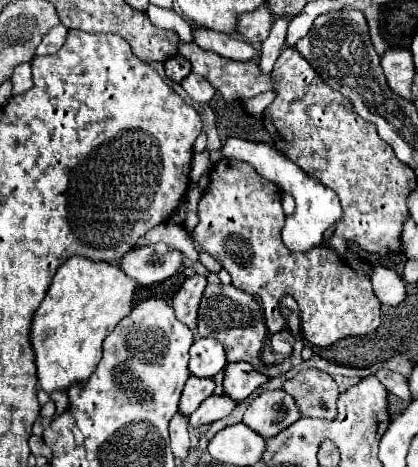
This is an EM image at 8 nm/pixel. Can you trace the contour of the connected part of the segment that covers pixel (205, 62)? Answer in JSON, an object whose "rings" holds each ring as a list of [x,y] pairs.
{"rings":[[[179,43],[179,55],[183,55],[193,65],[193,73],[203,75],[223,95],[223,99],[229,101],[229,103],[235,101],[235,99],[249,99],[249,97],[255,97],[263,91],[273,89],[271,73],[263,73],[259,69],[259,65],[253,63],[253,61],[241,61],[241,63],[231,61],[231,59],[225,59],[217,53],[201,49],[197,43]]]}

